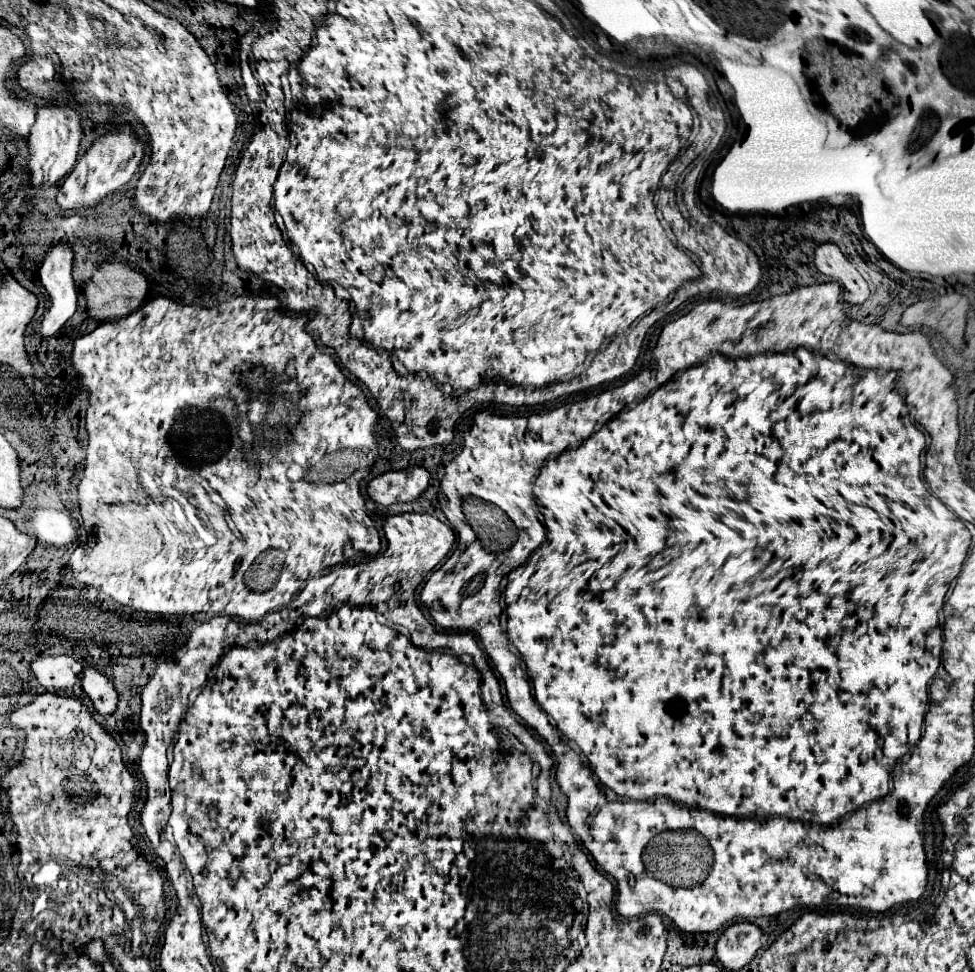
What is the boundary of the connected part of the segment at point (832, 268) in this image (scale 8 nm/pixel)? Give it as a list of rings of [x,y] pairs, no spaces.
[[[834,243],[818,245],[816,255],[814,255],[814,265],[818,267],[820,273],[832,277],[834,281],[838,281],[842,285],[844,299],[848,303],[860,305],[868,299],[868,295],[870,295],[868,283],[856,271],[856,267],[846,259],[846,255],[838,249],[838,245],[834,245]]]

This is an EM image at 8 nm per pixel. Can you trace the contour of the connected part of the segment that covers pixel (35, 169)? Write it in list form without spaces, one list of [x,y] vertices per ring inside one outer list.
[[[54,105],[40,107],[36,113],[36,123],[30,129],[30,183],[32,185],[54,185],[58,179],[68,175],[76,165],[80,139],[84,135],[82,115],[74,105]]]

